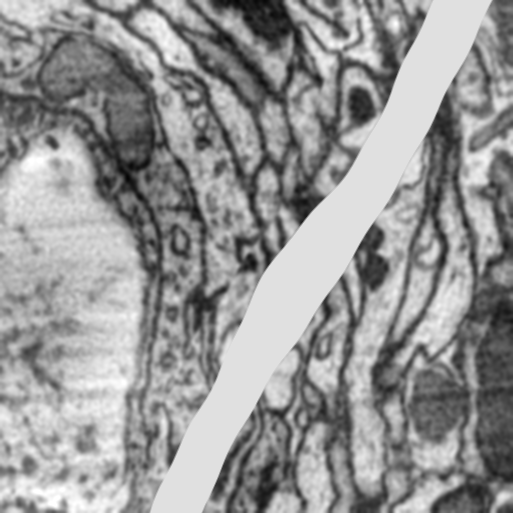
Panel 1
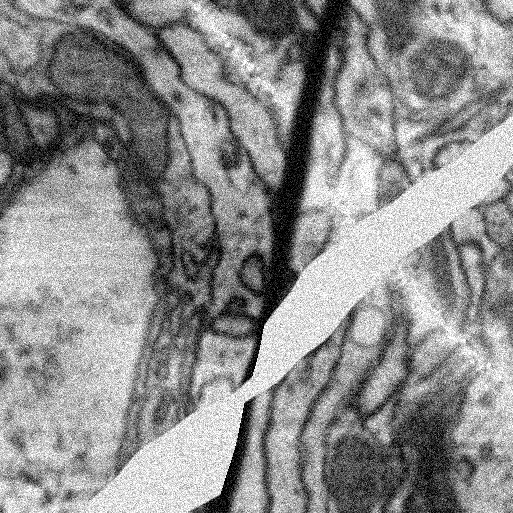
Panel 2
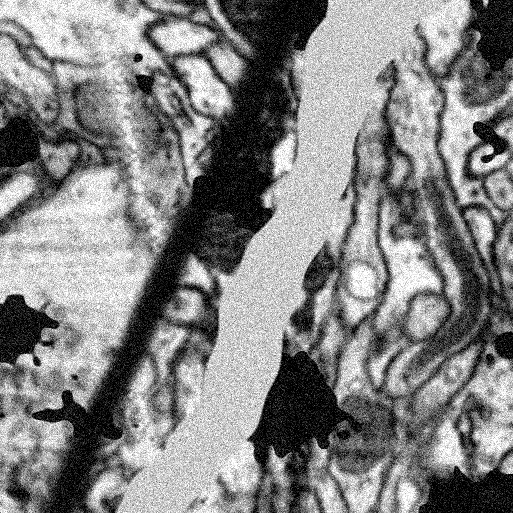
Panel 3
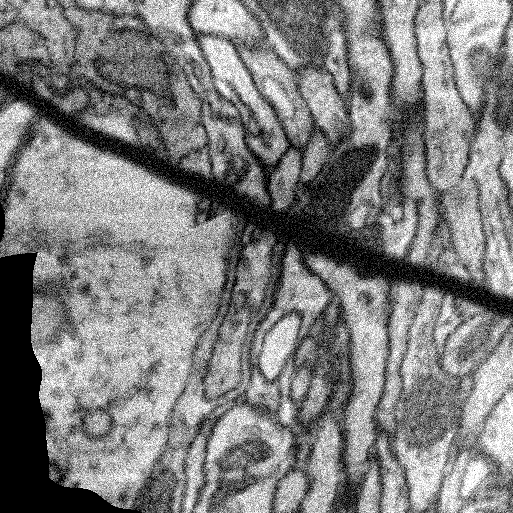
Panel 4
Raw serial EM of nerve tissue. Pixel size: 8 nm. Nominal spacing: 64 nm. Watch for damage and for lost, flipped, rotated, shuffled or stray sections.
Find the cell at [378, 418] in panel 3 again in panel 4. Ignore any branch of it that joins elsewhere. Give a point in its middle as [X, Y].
[429, 412]

